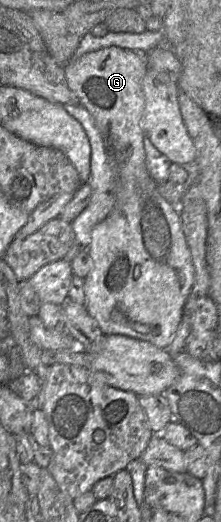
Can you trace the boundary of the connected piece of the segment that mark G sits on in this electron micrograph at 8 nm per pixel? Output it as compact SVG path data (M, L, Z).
M116 46L102 48L71 59L64 66L64 71L69 88L78 97L80 105L92 116L105 148L117 166L114 208L91 233L88 250L92 269L85 277L84 306L98 323L103 335L124 335L167 350L179 326L183 306L192 290L195 269L179 211L160 194L157 183L146 167L145 133L141 127L145 108L142 81L146 72L146 57L143 53L144 51Z

